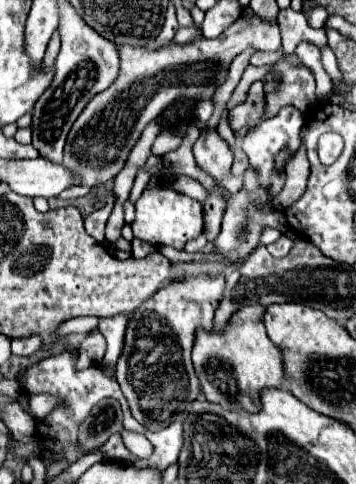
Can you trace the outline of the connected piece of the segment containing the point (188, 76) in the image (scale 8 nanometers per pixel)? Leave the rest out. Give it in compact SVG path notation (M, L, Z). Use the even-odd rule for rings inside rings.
M241 16L215 40L203 38L193 44L167 44L159 50L119 46L119 76L105 92L99 92L87 104L75 120L65 144L65 168L77 172L81 182L113 180L125 166L125 160L133 144L139 140L143 128L179 96L213 100L217 88L227 80L233 58L247 46L255 46L257 50L267 52L281 50L281 34L277 24L263 22L257 16L251 20Z

